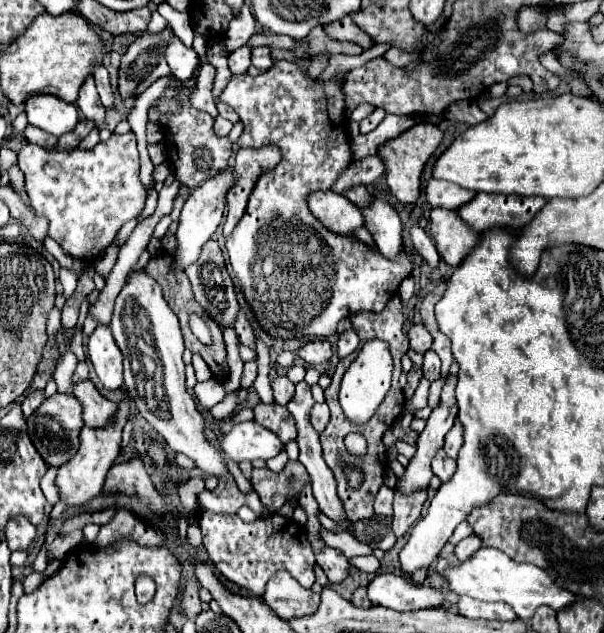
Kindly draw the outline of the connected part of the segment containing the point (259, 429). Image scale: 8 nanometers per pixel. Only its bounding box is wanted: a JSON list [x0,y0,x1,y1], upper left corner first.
[221,420,281,462]

